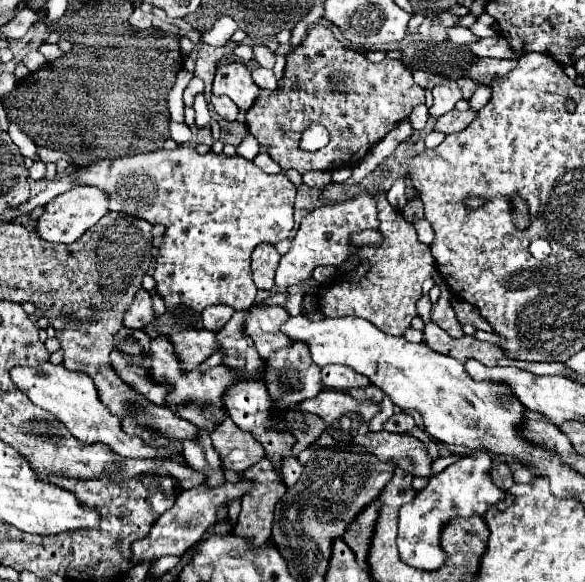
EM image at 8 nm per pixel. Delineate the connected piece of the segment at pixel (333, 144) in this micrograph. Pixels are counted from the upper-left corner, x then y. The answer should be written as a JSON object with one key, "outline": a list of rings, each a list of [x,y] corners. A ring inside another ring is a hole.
{"outline":[[[315,25],[313,29],[309,29],[305,41],[287,55],[285,89],[277,95],[259,97],[247,111],[247,127],[251,127],[251,135],[257,139],[257,143],[263,145],[271,159],[279,163],[283,169],[297,169],[301,175],[311,169],[315,171],[333,171],[339,167],[353,169],[371,151],[371,147],[377,141],[381,141],[397,121],[407,119],[411,115],[411,109],[419,103],[425,103],[425,91],[415,83],[411,69],[405,67],[403,61],[385,59],[381,63],[371,63],[367,61],[363,51],[345,47],[345,43],[335,37],[331,27]],[[311,125],[323,125],[329,131],[331,139],[325,147],[327,151],[311,153],[299,149],[301,135]]]}

